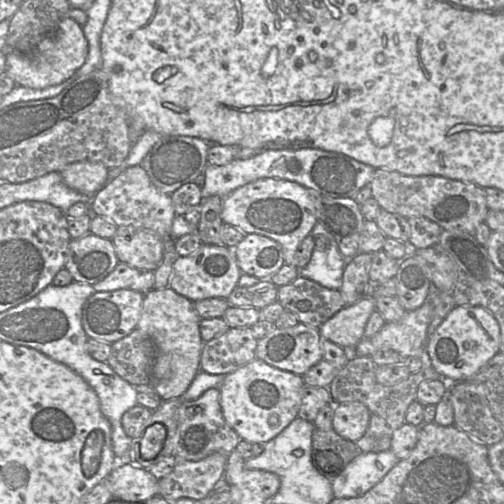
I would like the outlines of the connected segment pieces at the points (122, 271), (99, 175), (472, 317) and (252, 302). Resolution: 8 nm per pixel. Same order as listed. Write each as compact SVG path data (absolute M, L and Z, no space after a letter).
M119 262L111 273L93 285L96 292L131 289L146 294L154 286L154 271L139 270Z
M82 161L67 165L60 173L68 187L93 197L108 182L109 169L100 162Z
M455 306L426 343L427 362L449 384L466 382L499 352L500 327L481 306Z
M261 279L252 286L236 286L227 297L227 301L231 306L262 309L277 301L277 292L278 287L271 280Z

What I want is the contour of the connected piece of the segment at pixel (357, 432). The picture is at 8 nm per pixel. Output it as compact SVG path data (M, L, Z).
M361 402L334 404L333 430L347 440L359 440L365 434L369 421L369 409Z

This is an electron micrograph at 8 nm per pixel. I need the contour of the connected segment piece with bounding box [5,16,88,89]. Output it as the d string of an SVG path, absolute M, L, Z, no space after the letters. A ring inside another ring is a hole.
M67 16L59 22L52 34L42 39L29 53L6 50L5 72L18 86L44 89L71 77L84 64L87 55L88 41L82 26Z

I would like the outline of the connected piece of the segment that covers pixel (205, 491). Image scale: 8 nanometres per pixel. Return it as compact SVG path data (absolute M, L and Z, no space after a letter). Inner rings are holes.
M215 452L202 460L178 460L173 471L158 480L158 495L174 503L180 498L205 499L215 489L225 488L227 456Z

